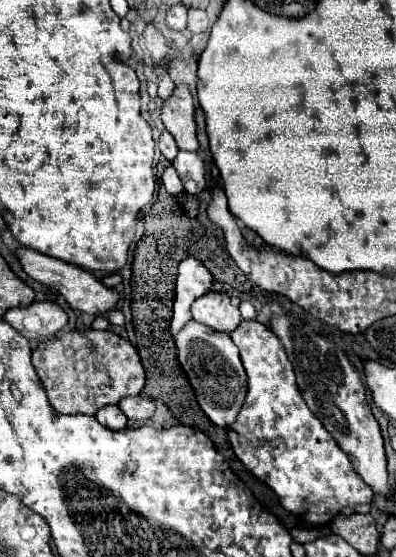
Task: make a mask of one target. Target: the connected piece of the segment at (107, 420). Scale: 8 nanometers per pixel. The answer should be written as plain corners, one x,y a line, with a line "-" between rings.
104,405
104,407
100,407
100,409
96,411
96,419
98,419
104,427
114,429
114,431
124,429
126,423
128,423
128,419
120,413
120,409
118,409
116,405

